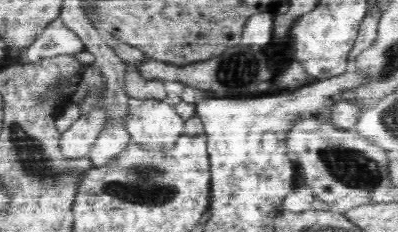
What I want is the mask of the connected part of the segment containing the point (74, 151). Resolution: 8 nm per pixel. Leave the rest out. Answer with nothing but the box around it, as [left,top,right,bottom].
[59,106,110,158]

